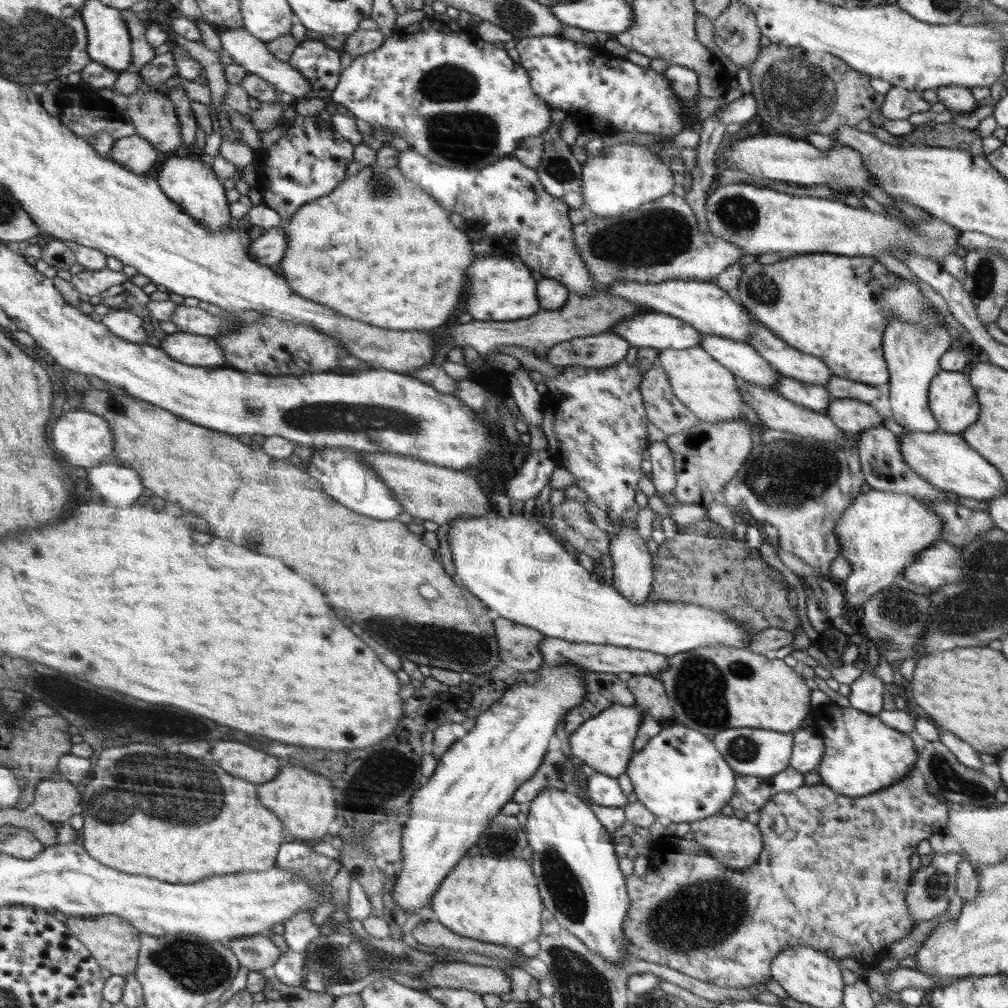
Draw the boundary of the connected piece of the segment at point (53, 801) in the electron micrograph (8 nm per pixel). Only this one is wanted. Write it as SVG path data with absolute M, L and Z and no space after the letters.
M59 777L43 780L37 788L37 799L33 804L38 813L53 822L68 823L68 820L81 810L83 794L78 792L77 785L66 778Z

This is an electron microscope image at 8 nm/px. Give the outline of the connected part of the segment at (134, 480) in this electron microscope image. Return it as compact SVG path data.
M117 460L92 468L88 476L99 494L116 506L132 506L146 492L142 475Z

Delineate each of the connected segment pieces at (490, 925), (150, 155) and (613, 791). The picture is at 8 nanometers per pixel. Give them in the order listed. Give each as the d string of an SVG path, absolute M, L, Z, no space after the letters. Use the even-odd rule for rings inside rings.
M466 855L459 864L460 868L456 868L456 872L450 872L444 878L444 884L432 896L431 907L438 917L437 921L442 922L446 928L452 928L452 932L460 932L460 936L488 944L519 949L526 942L534 941L540 934L540 912L544 908L538 882L535 880L534 866L524 862L522 857L500 859L484 855Z
M136 134L121 138L111 150L110 158L143 175L154 168L160 158L160 150L150 140Z
M594 773L587 778L586 791L582 794L590 803L605 807L623 807L628 803L619 782L604 773Z

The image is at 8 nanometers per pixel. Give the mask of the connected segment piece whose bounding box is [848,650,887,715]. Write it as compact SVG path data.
M870 650L868 656L867 669L862 671L858 680L851 684L851 693L848 698L852 708L878 715L883 710L882 696L886 692L885 686L887 685L873 673L879 661L878 652Z

